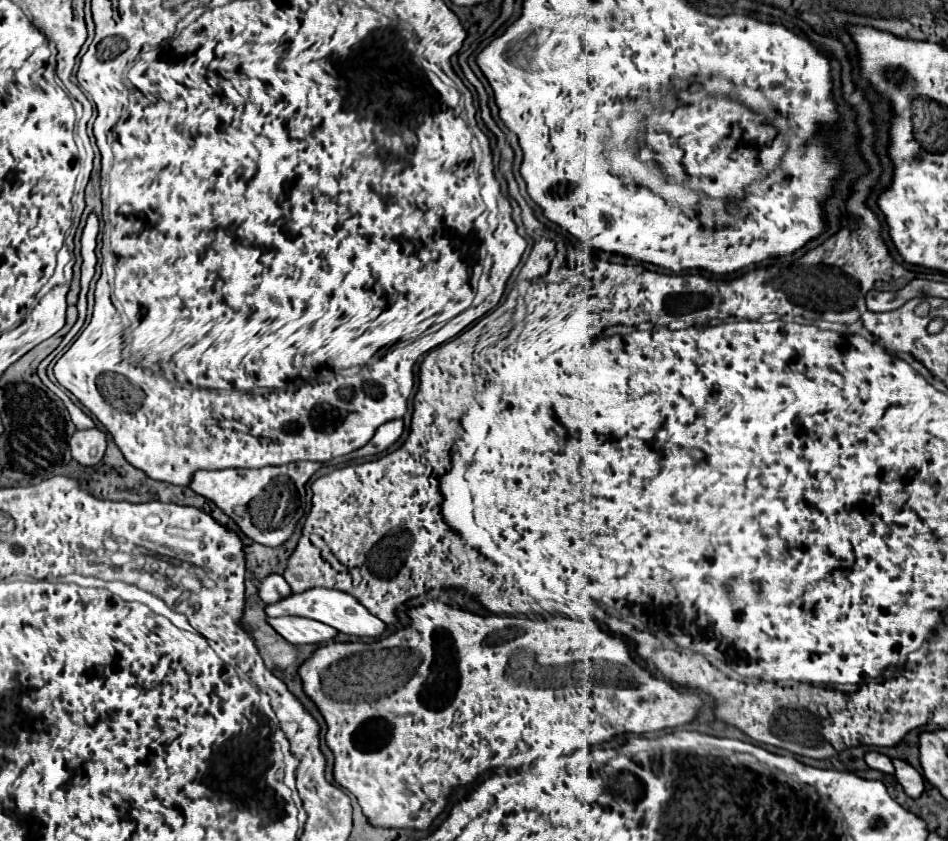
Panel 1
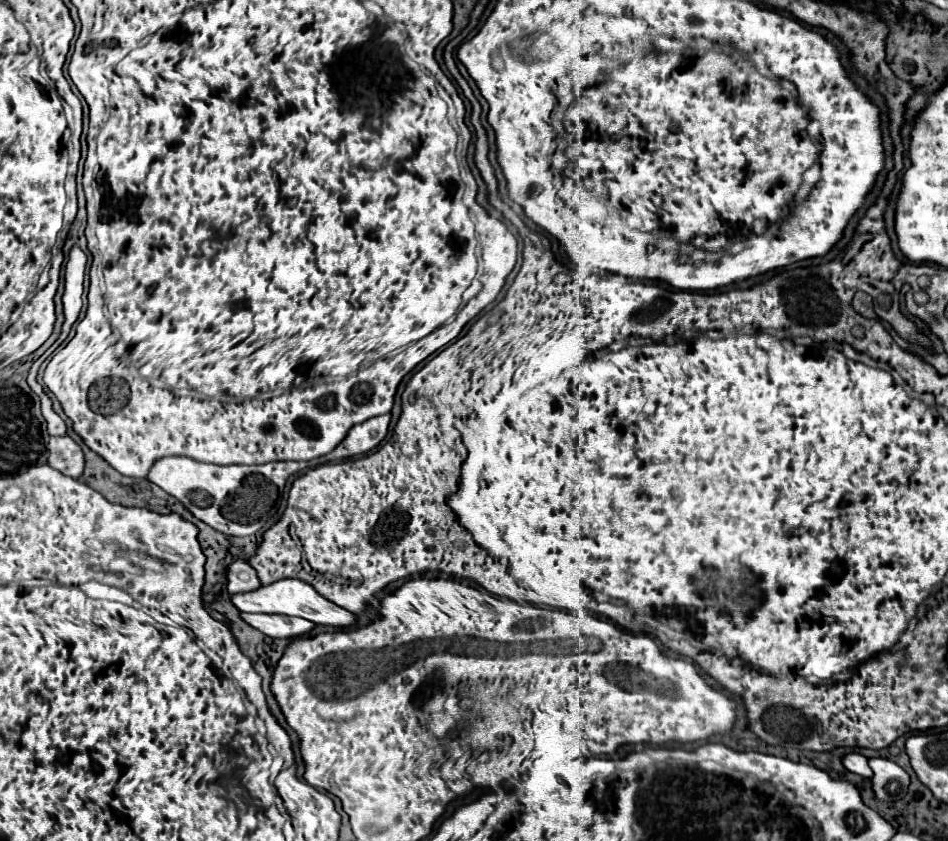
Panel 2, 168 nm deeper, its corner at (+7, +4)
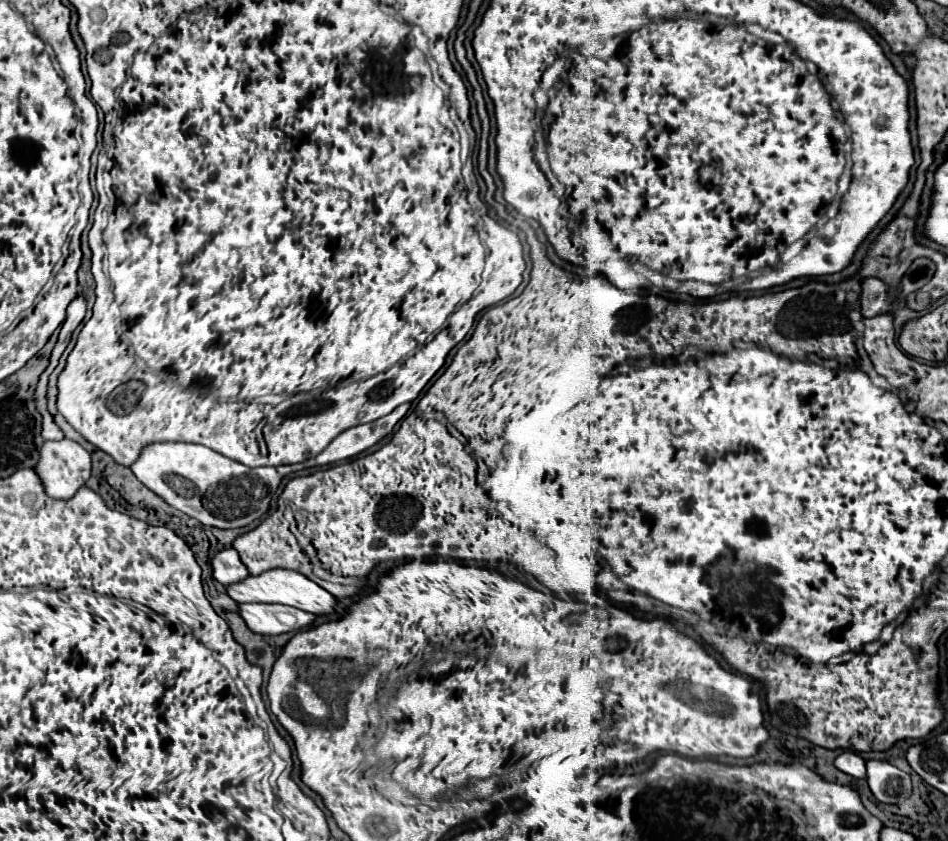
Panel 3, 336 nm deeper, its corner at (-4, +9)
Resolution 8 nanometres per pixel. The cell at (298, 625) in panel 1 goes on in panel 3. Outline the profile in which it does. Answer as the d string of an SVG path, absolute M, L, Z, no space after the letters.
M265 603L239 605L239 615L245 619L251 631L261 635L281 635L299 631L315 621L313 613L299 611L287 605L265 605Z

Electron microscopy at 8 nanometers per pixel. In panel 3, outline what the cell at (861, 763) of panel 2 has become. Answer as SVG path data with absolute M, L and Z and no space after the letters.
M843 751L837 759L835 759L837 769L857 777L857 779L865 779L867 777L867 767L865 767L865 759L861 755L857 755L855 751Z

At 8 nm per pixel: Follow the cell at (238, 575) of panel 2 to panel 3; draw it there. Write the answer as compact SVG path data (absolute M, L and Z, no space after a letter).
M225 549L213 557L213 577L225 587L237 581L245 581L249 575L249 569L243 565L235 549Z

